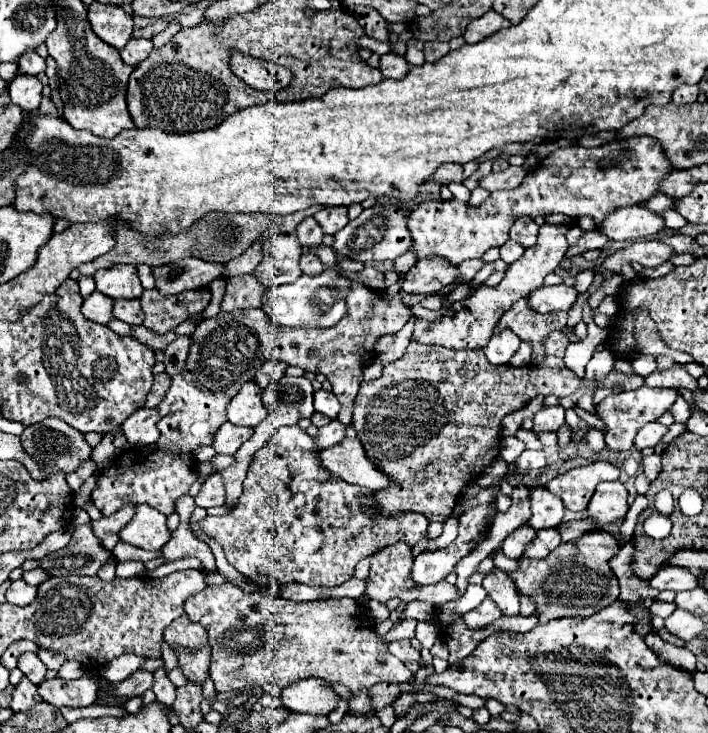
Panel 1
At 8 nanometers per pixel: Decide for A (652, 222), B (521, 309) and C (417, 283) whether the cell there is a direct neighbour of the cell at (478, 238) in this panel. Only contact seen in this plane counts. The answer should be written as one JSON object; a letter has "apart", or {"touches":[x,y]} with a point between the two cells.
{"A":{"touches":[617,209]},"B":"apart","C":{"touches":[439,255]}}

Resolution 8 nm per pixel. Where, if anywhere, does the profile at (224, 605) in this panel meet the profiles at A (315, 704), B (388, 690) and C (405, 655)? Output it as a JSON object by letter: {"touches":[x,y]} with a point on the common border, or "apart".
{"A":{"touches":[309,677]},"B":{"touches":[378,683]},"C":{"touches":[395,654]}}

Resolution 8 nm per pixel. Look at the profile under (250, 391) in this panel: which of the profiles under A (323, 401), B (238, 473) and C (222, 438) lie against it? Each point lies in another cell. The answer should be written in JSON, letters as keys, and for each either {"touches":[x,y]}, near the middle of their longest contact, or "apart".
{"A":"apart","B":{"touches":[264,406]},"C":{"touches":[240,425]}}

